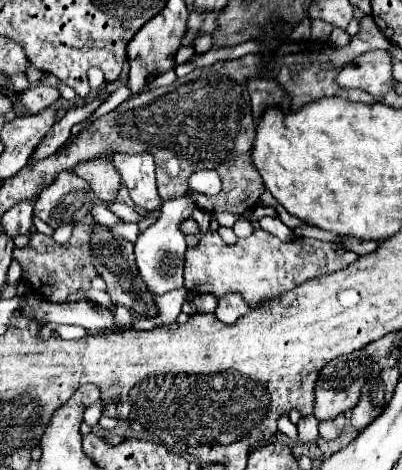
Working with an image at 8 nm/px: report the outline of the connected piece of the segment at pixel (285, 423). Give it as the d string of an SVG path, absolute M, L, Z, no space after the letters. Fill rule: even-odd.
M284 414L279 418L277 426L278 430L290 439L294 440L298 437L297 427L290 421L287 414Z

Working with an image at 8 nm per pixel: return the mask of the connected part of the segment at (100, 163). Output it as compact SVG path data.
M110 158L88 160L84 164L78 164L78 168L74 172L78 176L82 176L84 180L88 180L88 184L92 186L92 190L96 192L96 196L100 200L104 200L104 202L116 200L116 194L120 188L120 174L112 166Z

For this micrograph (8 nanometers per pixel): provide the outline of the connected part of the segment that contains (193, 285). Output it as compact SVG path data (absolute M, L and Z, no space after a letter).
M208 230L206 234L202 234L200 242L196 246L188 246L184 254L184 288L194 294L212 294L216 298L237 292L251 308L255 308L260 302L273 299L297 286L293 284L300 282L301 285L314 278L312 270L318 272L318 264L320 272L326 275L348 266L354 260L356 260L354 252L336 248L336 244L332 242L312 238L296 238L292 242L280 242L276 240L276 236L266 234L264 230L256 230L248 238L238 238L234 246L226 246L218 236L218 232Z

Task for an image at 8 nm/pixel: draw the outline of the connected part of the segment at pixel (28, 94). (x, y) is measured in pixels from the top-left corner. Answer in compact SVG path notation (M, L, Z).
M34 86L34 88L28 88L26 92L22 92L20 100L22 104L32 112L32 114L38 114L42 112L44 108L48 108L50 104L54 104L56 100L60 98L60 90L54 88L54 86Z

